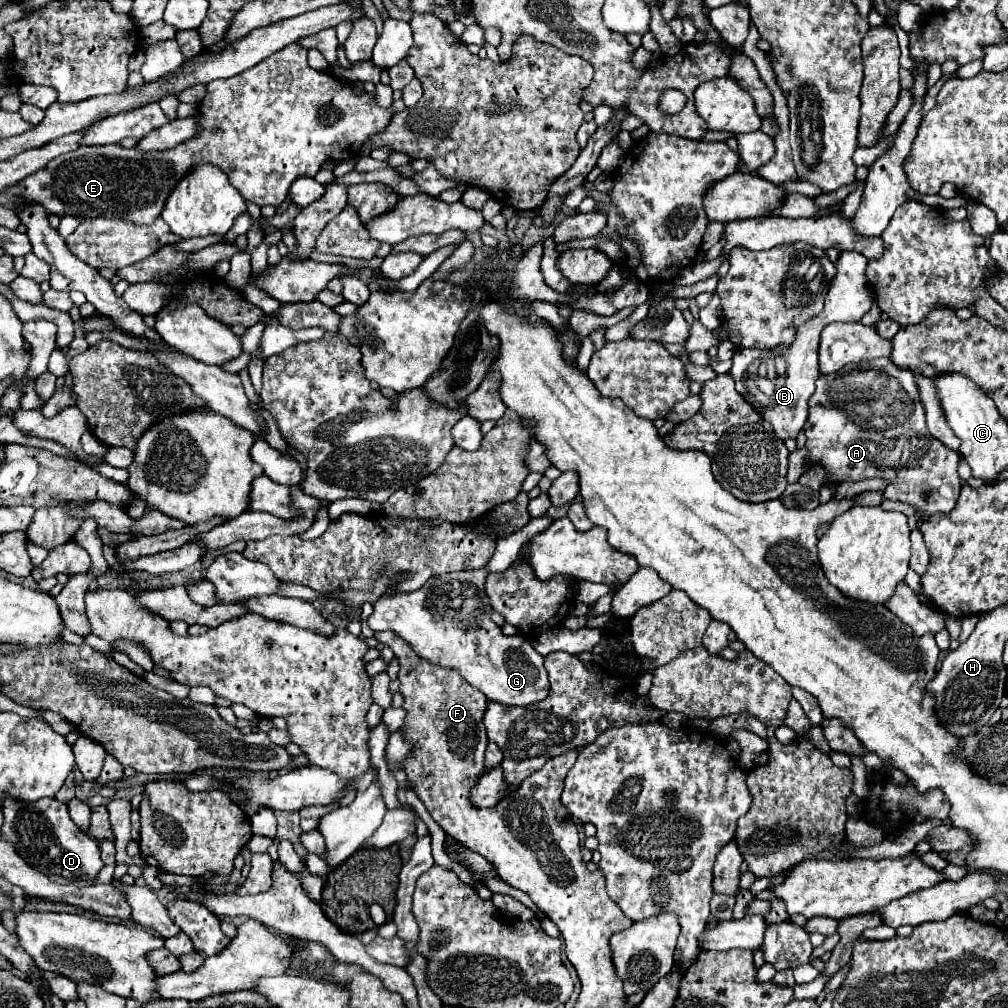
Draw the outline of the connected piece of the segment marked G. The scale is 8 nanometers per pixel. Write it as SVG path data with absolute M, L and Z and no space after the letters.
M466 569L432 577L422 589L412 593L384 593L374 603L368 627L372 631L390 629L414 645L414 651L420 657L458 669L462 677L466 677L466 681L480 689L490 701L520 707L540 703L550 691L544 657L532 649L526 637L506 637L490 619L492 607L484 591L486 575L486 569Z

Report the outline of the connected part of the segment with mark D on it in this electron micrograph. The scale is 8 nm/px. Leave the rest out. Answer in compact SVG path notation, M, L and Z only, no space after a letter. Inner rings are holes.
M6 799L2 805L4 813L4 829L2 837L6 841L14 843L16 851L24 861L44 873L54 883L66 883L66 885L78 885L88 887L94 885L96 875L104 867L100 859L100 847L96 841L86 837L70 819L68 809L64 803L56 799L38 799L34 803L20 803Z

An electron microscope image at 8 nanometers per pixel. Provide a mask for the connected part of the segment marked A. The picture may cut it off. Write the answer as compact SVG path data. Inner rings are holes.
M890 359L852 363L836 373L820 375L816 381L816 393L808 399L808 407L810 415L804 425L804 433L806 449L810 451L810 469L798 479L798 483L820 489L826 483L842 483L848 479L862 481L880 475L892 481L884 491L886 499L906 501L918 509L924 509L926 515L950 513L950 509L954 509L962 489L958 477L960 455L930 437L914 373L894 365Z

